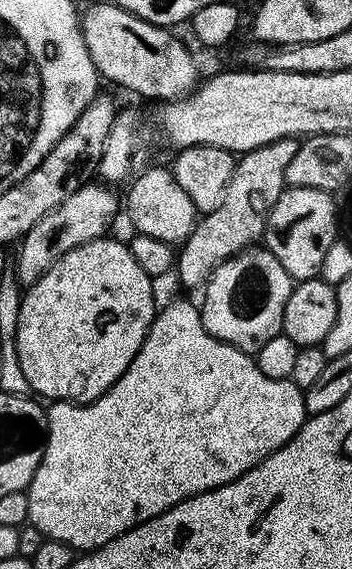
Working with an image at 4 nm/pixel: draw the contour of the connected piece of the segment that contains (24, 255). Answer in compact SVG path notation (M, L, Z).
M88 182L79 185L76 192L69 194L69 198L65 198L65 202L61 202L61 206L57 206L52 212L45 214L45 218L41 218L41 222L37 222L37 226L33 226L33 230L24 234L18 245L20 248L17 280L20 285L30 286L33 282L37 282L37 278L41 278L41 274L45 274L45 270L49 270L49 266L53 266L53 262L57 262L65 254L69 254L69 250L73 250L85 242L104 239L110 233L107 231L110 230L115 215L118 212L120 215L121 200L120 197L119 200L115 197L115 192L111 189L114 187L103 182L95 183Z

